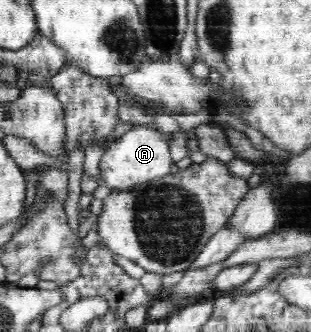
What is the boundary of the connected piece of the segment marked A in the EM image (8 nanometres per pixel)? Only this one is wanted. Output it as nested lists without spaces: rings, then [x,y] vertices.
[[[134,125],[106,148],[99,163],[99,177],[106,183],[106,187],[115,191],[130,191],[138,183],[163,178],[170,173],[173,164],[167,138],[147,125]]]

